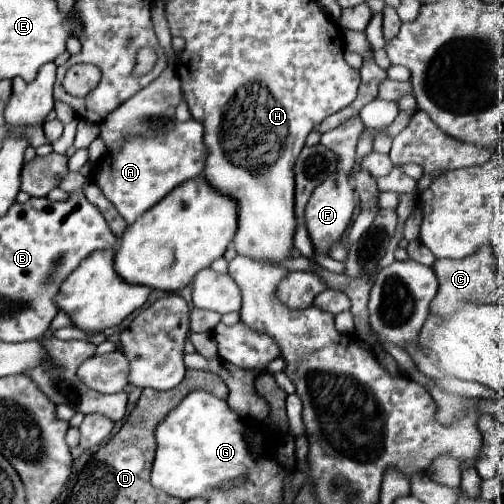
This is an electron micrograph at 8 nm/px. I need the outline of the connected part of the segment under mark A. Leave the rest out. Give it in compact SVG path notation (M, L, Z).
M191 119L185 123L177 123L173 131L155 139L129 137L119 153L105 153L97 163L93 163L93 181L117 207L127 225L131 225L139 215L159 203L159 199L163 199L177 185L197 179L203 173L203 167L203 127L199 121Z

